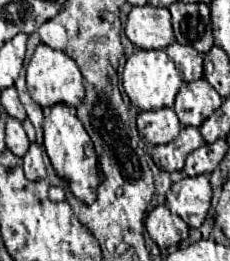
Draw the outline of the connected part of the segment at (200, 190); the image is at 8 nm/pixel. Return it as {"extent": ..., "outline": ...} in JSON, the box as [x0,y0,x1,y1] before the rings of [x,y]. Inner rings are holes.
{"extent":[167,176,211,228],"outline":[[[185,176],[171,186],[167,196],[171,212],[179,214],[191,228],[199,228],[211,206],[211,184],[207,176]]]}

